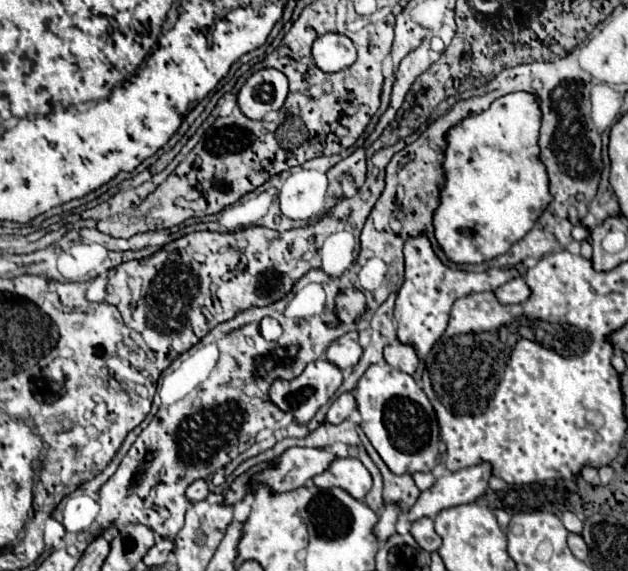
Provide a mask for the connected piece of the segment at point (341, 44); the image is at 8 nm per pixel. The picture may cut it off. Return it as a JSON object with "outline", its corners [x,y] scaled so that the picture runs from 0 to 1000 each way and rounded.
{"outline":[[[518,58],[498,75],[498,103],[511,124],[533,128],[562,114],[568,89],[556,65],[543,58]]]}

